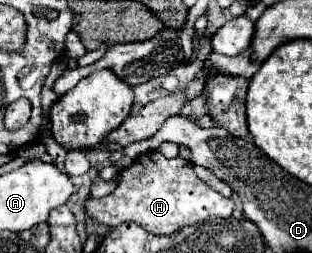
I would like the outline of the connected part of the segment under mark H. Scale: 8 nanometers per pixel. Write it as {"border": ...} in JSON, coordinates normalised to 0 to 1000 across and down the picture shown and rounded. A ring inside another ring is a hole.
{"border":[[[465,605],[420,660],[375,692],[369,763],[330,787],[279,787],[279,850],[343,897],[426,874],[490,929],[548,929],[580,897],[625,889],[663,858],[728,866],[747,842],[747,794],[663,739],[619,676],[619,652],[580,621],[535,628],[516,605]]]}

